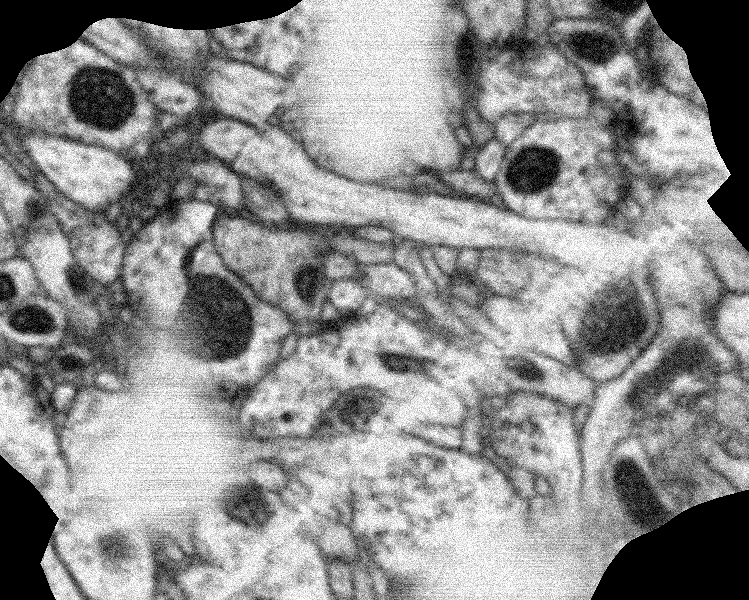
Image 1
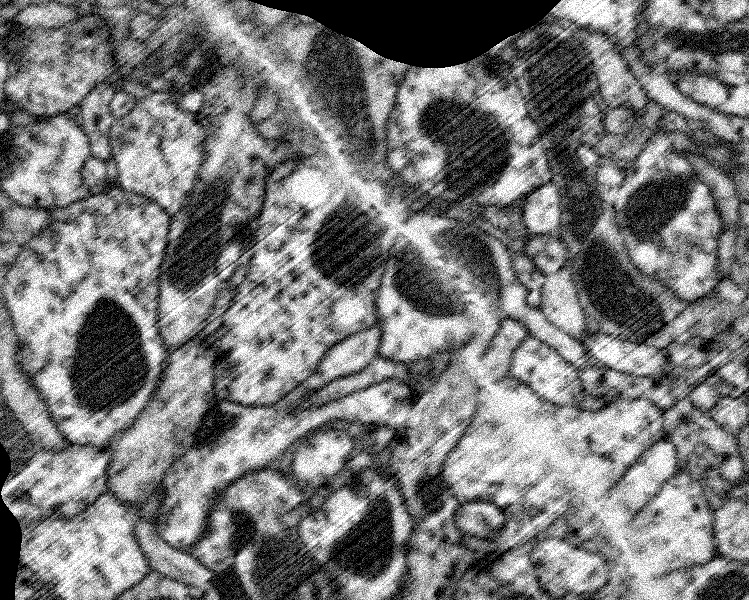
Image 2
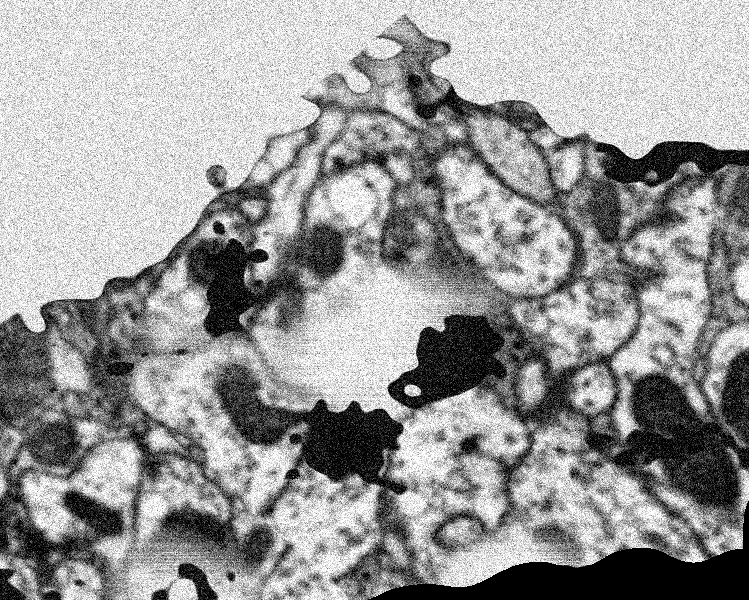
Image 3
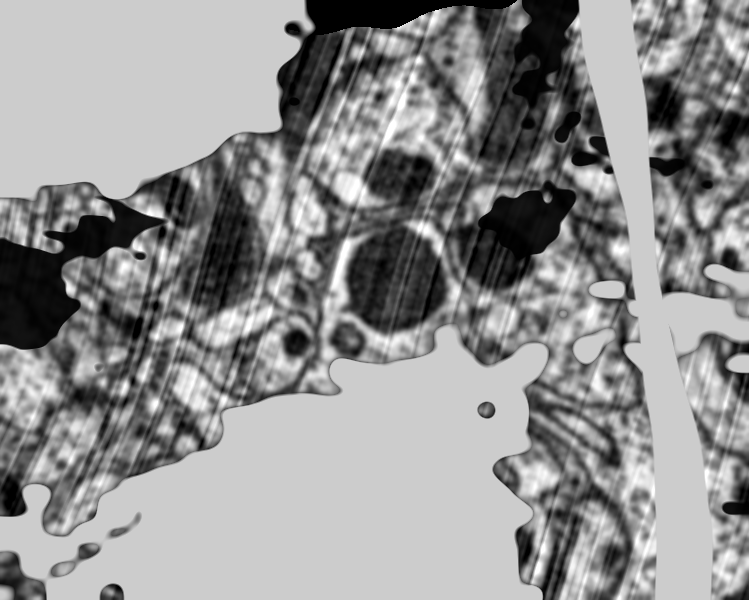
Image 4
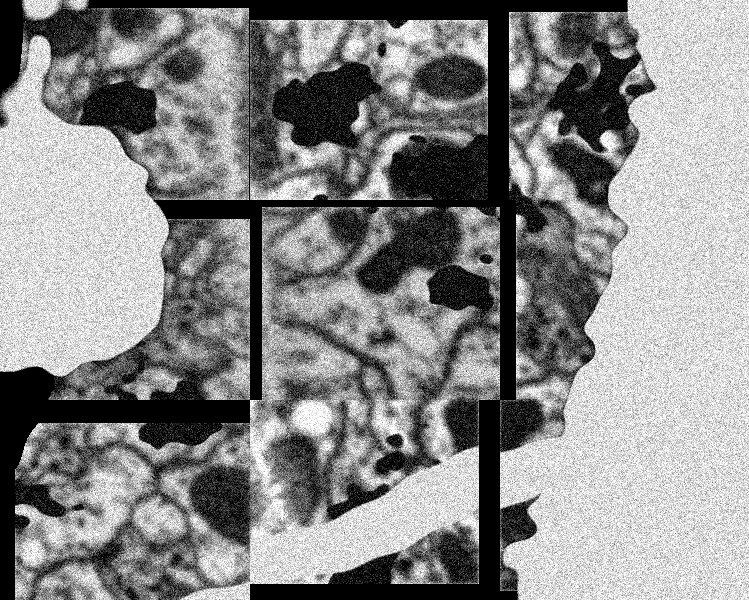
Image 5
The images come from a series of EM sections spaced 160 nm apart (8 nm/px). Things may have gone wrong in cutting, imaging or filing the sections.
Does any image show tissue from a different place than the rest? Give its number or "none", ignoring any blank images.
1

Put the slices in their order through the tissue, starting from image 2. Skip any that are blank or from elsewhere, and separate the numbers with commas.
2, 4, 5, 3

